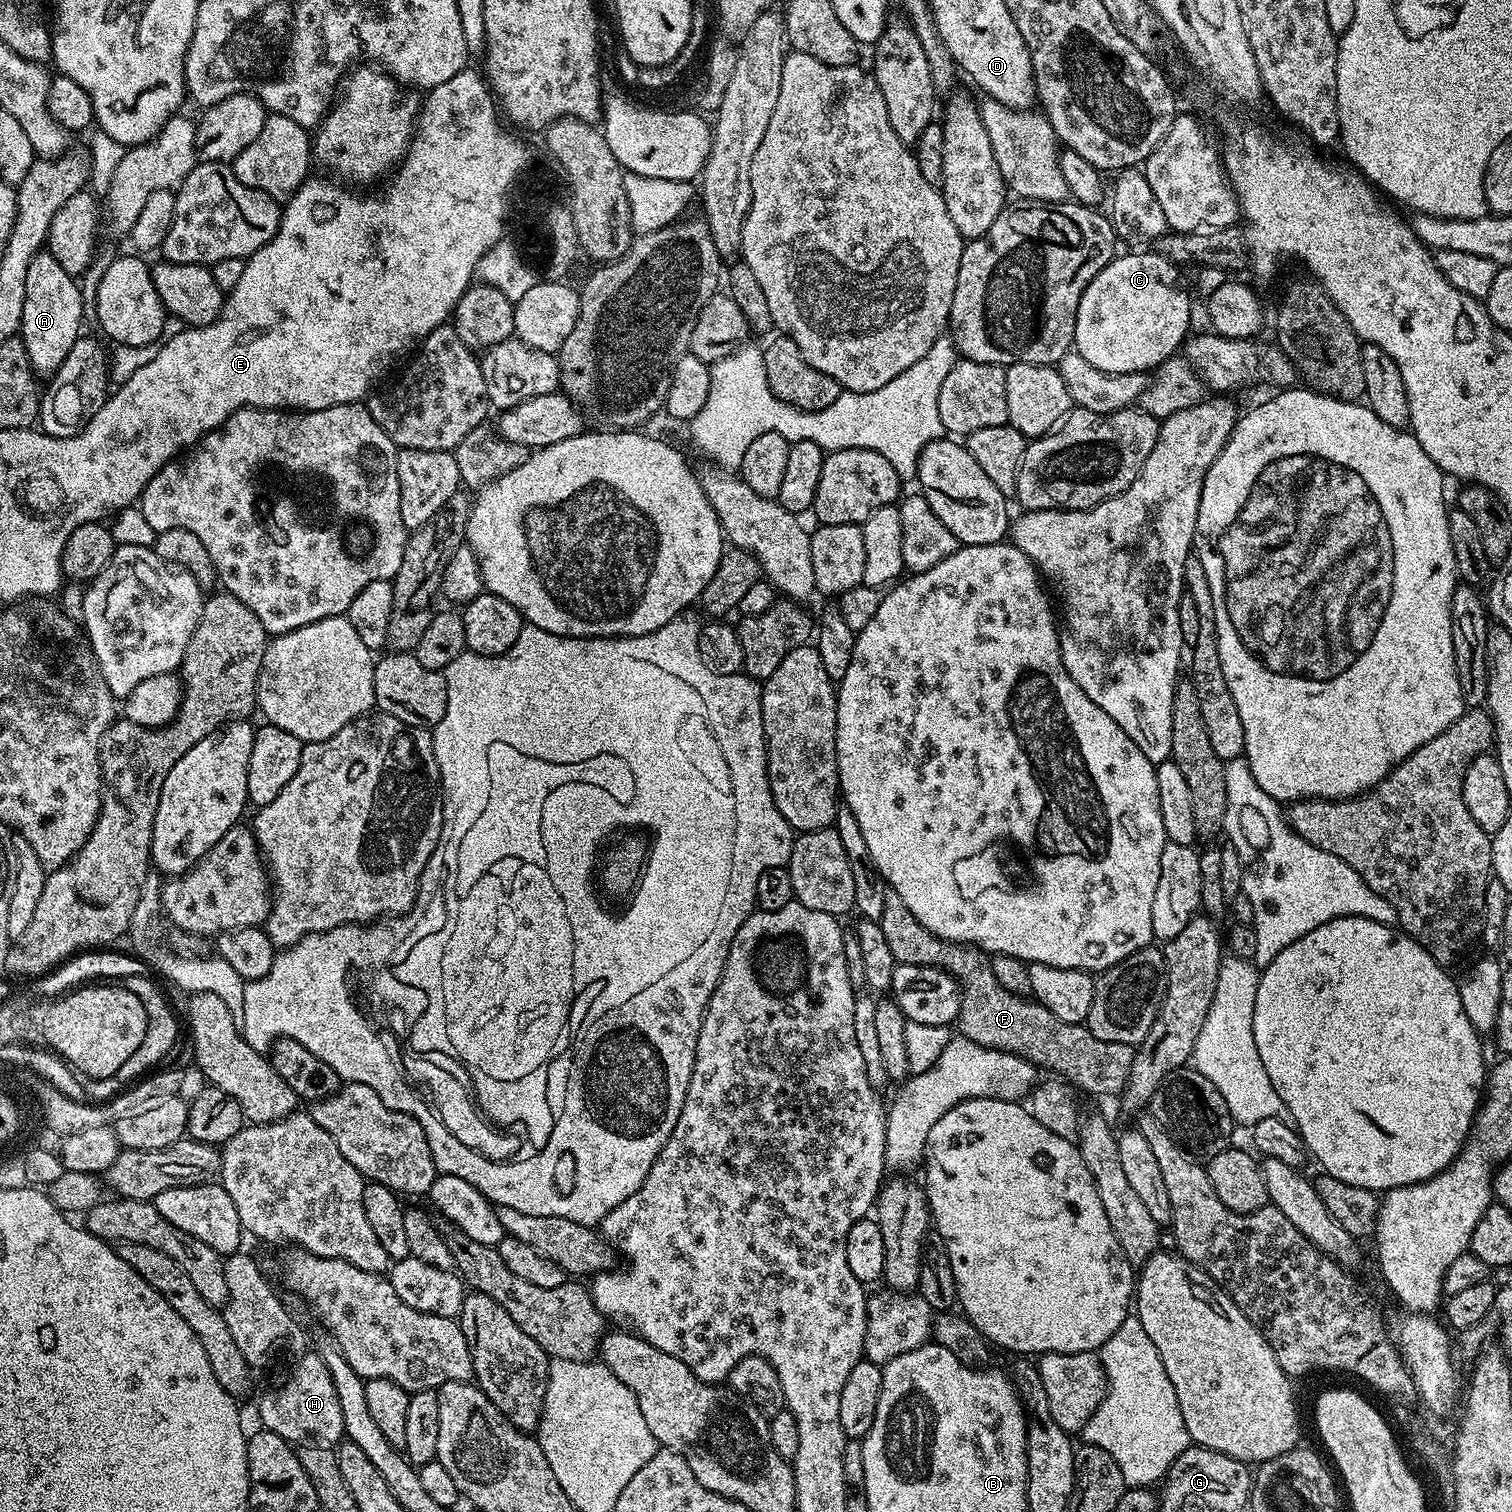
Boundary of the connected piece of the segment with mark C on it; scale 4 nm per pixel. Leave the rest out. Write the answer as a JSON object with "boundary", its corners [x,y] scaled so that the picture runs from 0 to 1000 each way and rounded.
{"boundary":[[[749,165],[747,169],[739,169],[718,189],[710,216],[710,231],[727,245],[743,248],[745,246],[761,247],[766,241],[781,232],[787,222],[788,198],[780,186],[781,178],[764,165]]]}

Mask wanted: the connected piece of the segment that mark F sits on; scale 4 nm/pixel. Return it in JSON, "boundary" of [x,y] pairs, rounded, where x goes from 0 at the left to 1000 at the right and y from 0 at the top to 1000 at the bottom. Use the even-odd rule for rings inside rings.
{"boundary":[[[591,589],[586,591],[586,602],[583,602],[581,610],[593,638],[622,640],[632,647],[635,652],[635,670],[632,672],[632,677],[636,686],[647,692],[668,696],[680,701],[686,707],[694,706],[696,708],[694,710],[703,713],[710,720],[715,720],[722,725],[738,726],[743,722],[751,696],[749,691],[729,689],[729,687],[724,687],[717,677],[702,676],[702,673],[697,673],[697,671],[686,661],[668,657],[668,655],[664,654],[660,647],[657,647],[654,630],[644,624],[632,624],[620,620],[599,602],[599,597]]]}

